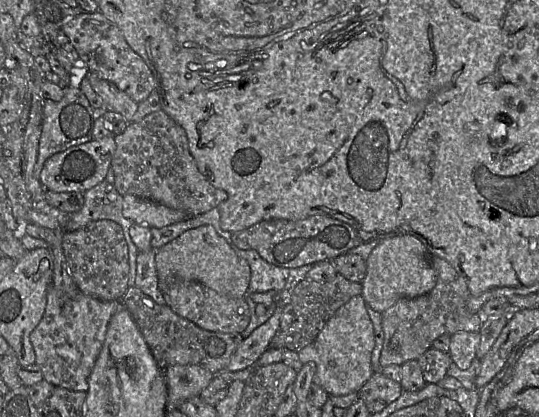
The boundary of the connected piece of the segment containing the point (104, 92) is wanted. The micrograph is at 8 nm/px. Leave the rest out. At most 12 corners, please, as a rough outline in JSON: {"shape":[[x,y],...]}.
{"shape":[[88,72],[104,110],[121,114],[129,123],[138,103],[113,83]]}

